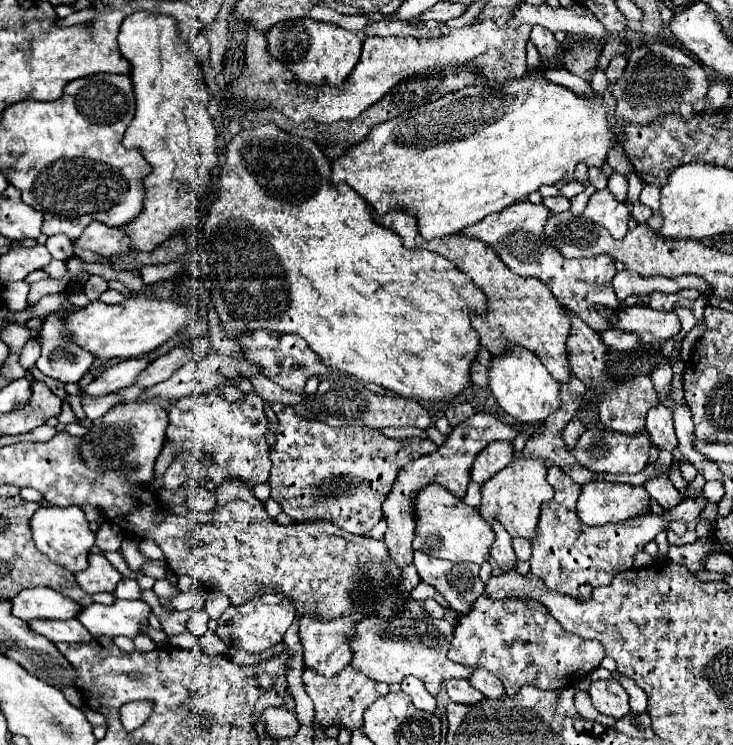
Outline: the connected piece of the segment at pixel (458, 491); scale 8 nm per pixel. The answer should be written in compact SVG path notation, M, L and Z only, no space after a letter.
M476 412L474 416L470 416L466 422L462 422L460 426L456 426L452 430L452 434L448 436L448 440L432 454L426 454L424 458L416 458L416 462L408 462L408 466L404 466L404 470L400 470L394 486L392 486L392 494L388 494L386 502L384 502L384 518L388 520L388 530L384 534L384 542L390 550L390 558L402 568L406 564L412 562L412 542L414 542L414 510L412 510L412 498L416 496L416 492L420 488L424 488L426 484L440 484L444 486L448 492L456 494L456 496L464 496L466 486L470 482L468 472L472 468L474 456L488 446L490 442L496 440L506 440L512 442L518 436L518 430L510 424L504 424L500 418L496 418L494 414L488 412Z

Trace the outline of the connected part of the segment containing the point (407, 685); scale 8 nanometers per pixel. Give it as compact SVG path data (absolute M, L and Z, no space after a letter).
M408 676L402 680L402 690L410 696L412 704L418 708L418 710L424 710L424 712L434 712L436 708L436 700L432 694L428 694L428 690L424 688L424 684L414 678L414 676Z

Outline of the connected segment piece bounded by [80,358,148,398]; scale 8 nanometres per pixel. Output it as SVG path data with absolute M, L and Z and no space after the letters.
M132 358L132 360L122 360L116 366L106 368L98 378L94 378L88 386L80 388L82 398L100 398L106 394L112 394L120 388L132 386L138 378L138 374L148 366L148 360L144 358Z

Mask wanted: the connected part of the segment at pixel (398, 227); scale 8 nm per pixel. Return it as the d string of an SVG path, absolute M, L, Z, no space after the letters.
M390 210L382 216L374 212L374 220L384 228L394 230L402 238L402 244L406 248L424 248L424 250L442 254L444 258L454 262L458 270L468 274L472 282L486 294L486 300L488 300L486 310L482 314L470 316L472 326L480 334L480 344L484 348L488 348L492 354L500 354L504 346L512 346L512 344L528 348L540 358L540 362L548 368L548 372L558 382L566 382L570 378L568 358L564 354L564 342L568 338L568 318L560 314L562 308L556 302L556 298L552 298L552 292L548 290L548 286L544 286L544 282L530 276L528 278L516 276L512 270L508 270L508 266L504 266L504 262L496 256L496 252L488 244L470 236L464 236L462 232L446 238L424 240L418 230L418 220L412 214L406 214L404 210Z

